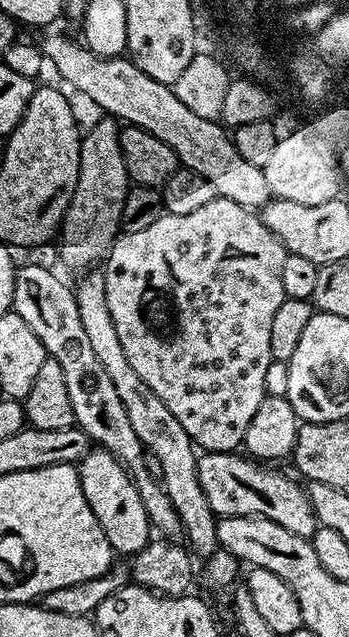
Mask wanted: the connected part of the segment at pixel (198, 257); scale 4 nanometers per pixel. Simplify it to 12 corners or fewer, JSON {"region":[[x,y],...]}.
{"region":[[218,196],[103,264],[135,374],[205,452],[267,395],[285,247]]}

